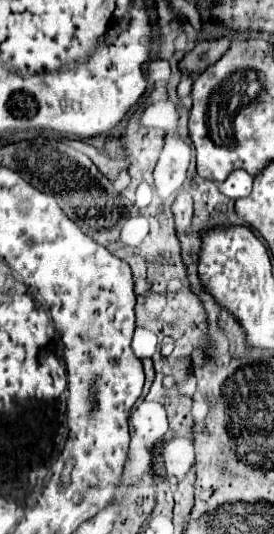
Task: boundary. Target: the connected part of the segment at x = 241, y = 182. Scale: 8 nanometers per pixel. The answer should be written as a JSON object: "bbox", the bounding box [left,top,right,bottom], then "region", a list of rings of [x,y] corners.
{"bbox":[220,170,252,200],"region":[[[234,170],[222,184],[220,184],[220,192],[224,196],[230,196],[234,200],[248,196],[250,188],[252,188],[252,176],[246,170]]]}

